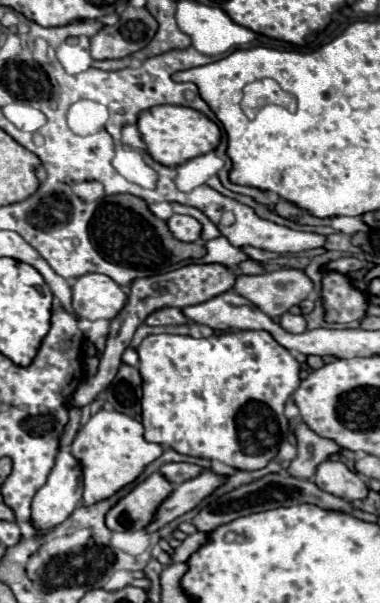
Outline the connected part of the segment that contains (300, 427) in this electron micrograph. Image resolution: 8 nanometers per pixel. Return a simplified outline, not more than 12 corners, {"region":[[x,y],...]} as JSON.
{"region":[[296,423],[298,455],[286,469],[296,479],[314,477],[322,461],[338,455],[334,441]]}

